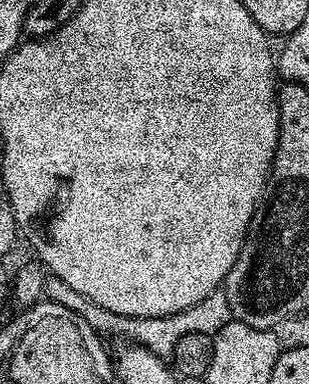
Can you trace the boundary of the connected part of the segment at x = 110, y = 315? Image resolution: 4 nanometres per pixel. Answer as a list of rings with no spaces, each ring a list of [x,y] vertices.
[[[49,276],[45,279],[44,297],[50,302],[59,304],[87,320],[91,328],[102,336],[110,334],[113,338],[130,338],[130,343],[136,344],[142,350],[149,350],[159,358],[168,359],[173,353],[175,344],[187,336],[187,332],[203,332],[214,335],[217,330],[223,328],[233,318],[231,304],[227,302],[227,296],[218,292],[207,296],[207,300],[199,300],[199,304],[191,304],[191,308],[183,308],[183,312],[175,312],[171,316],[159,316],[158,318],[128,318],[119,316],[115,312],[107,312],[107,308],[99,308],[87,296],[79,296],[75,288],[63,284],[63,280]]]

